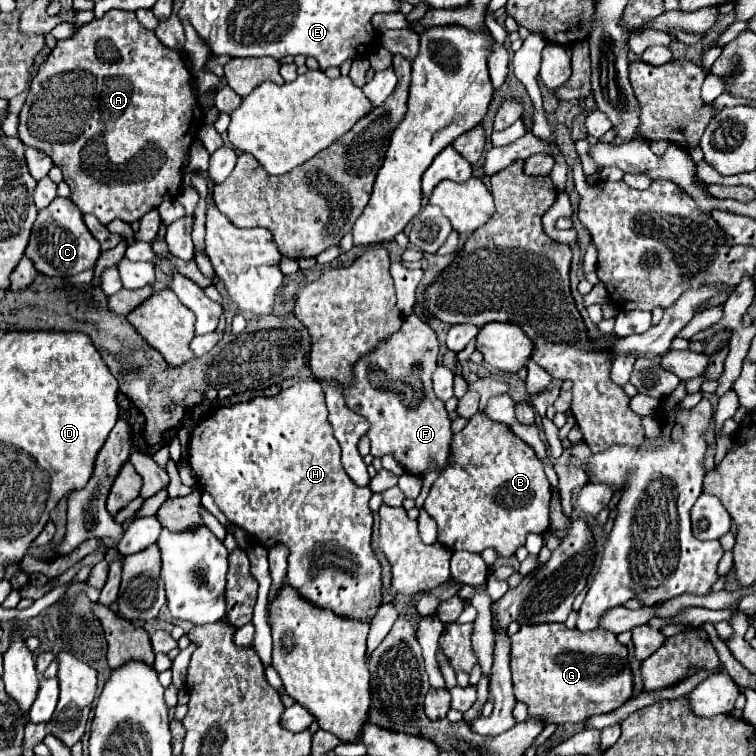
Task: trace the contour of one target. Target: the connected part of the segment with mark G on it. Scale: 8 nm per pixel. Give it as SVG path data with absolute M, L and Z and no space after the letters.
M523 624L517 634L511 636L511 672L513 672L513 686L515 686L515 698L529 708L529 718L543 718L547 724L565 724L565 722L583 722L595 714L607 714L615 708L619 708L623 702L627 702L633 694L633 672L627 660L627 646L617 642L617 636L609 630L593 630L587 634L581 634L579 630L569 630L565 624Z

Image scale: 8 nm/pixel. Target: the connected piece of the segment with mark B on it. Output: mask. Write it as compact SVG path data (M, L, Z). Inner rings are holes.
M477 412L467 426L453 436L449 464L431 486L423 508L437 522L437 540L449 550L467 550L479 554L485 548L493 548L497 556L509 558L519 546L525 544L527 534L543 534L549 530L549 502L549 480L541 460L535 456L535 450L517 438L507 424L487 418L485 412Z

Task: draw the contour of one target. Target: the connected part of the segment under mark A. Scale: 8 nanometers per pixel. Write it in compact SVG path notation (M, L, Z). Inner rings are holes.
M109 10L103 18L95 18L89 24L77 26L75 34L65 40L57 40L55 48L49 52L49 56L39 64L37 72L33 74L31 88L27 92L23 110L19 114L19 138L25 146L37 148L51 156L53 164L61 168L65 182L71 188L71 200L83 214L93 214L101 224L109 224L111 220L119 218L123 222L135 222L141 216L145 216L149 210L155 210L163 200L175 200L181 192L183 182L183 152L193 144L199 128L203 126L203 110L197 102L197 94L191 86L191 72L183 60L183 54L177 50L165 48L153 30L147 30L143 24L139 24L135 12L125 10Z

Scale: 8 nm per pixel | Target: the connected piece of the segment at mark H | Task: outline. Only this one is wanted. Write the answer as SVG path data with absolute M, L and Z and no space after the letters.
M307 380L307 382L295 382L291 388L281 390L275 396L259 396L249 402L233 404L233 406L223 406L219 408L211 418L203 420L193 436L191 436L191 446L189 446L189 466L193 468L199 486L203 492L209 492L215 500L215 504L221 508L221 512L237 526L241 526L249 538L263 546L263 548L273 548L277 544L283 544L289 548L287 556L287 584L293 586L307 602L311 602L317 608L327 608L335 616L357 620L369 624L373 616L377 614L379 606L383 604L381 600L381 564L375 558L375 552L371 548L371 534L373 534L373 512L369 510L369 498L371 498L371 488L361 488L357 486L343 470L341 466L341 448L339 442L333 436L333 428L327 420L327 406L325 406L325 396L321 390L321 384L317 380Z

